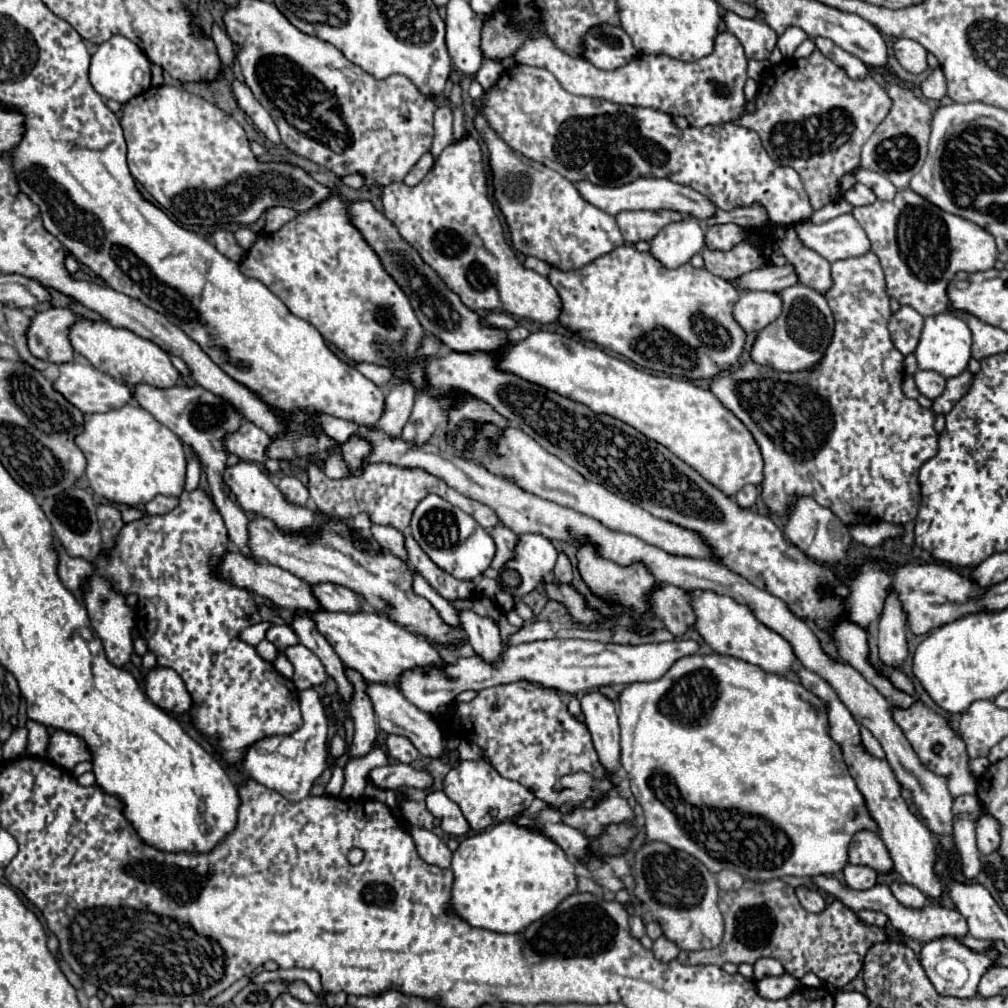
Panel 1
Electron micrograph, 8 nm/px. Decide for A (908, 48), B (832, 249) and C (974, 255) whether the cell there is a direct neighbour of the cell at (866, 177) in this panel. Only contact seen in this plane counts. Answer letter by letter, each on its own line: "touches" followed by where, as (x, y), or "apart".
A: apart
B: apart
C: touches (888, 200)

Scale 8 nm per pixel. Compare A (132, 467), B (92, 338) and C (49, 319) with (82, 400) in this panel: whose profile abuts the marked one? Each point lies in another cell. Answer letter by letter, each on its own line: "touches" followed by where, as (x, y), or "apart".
A: touches (110, 409)
B: touches (105, 373)
C: touches (66, 362)

